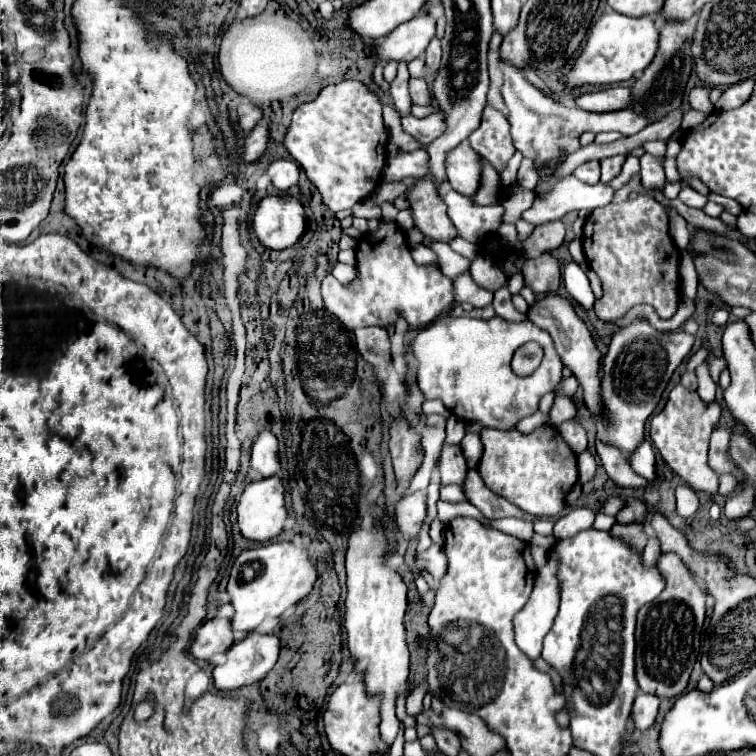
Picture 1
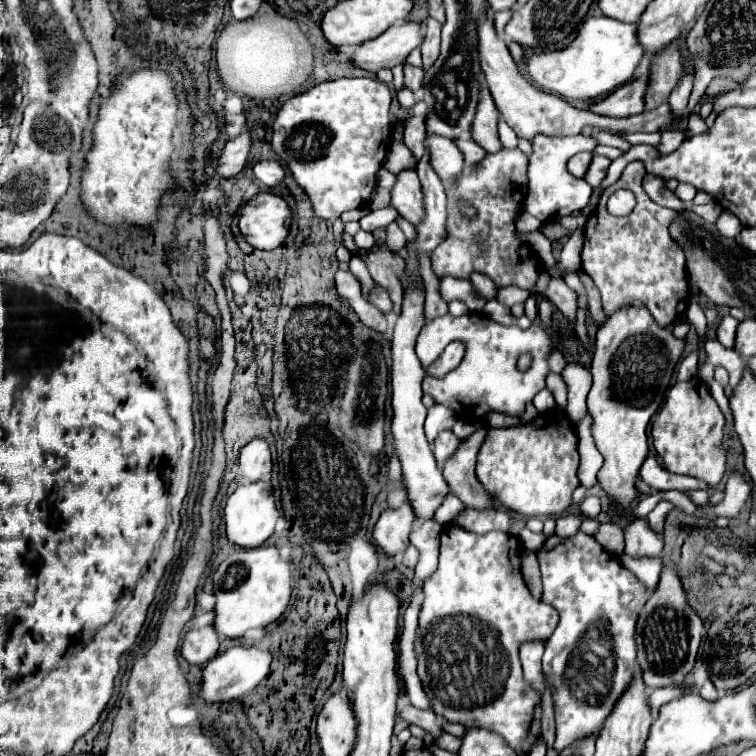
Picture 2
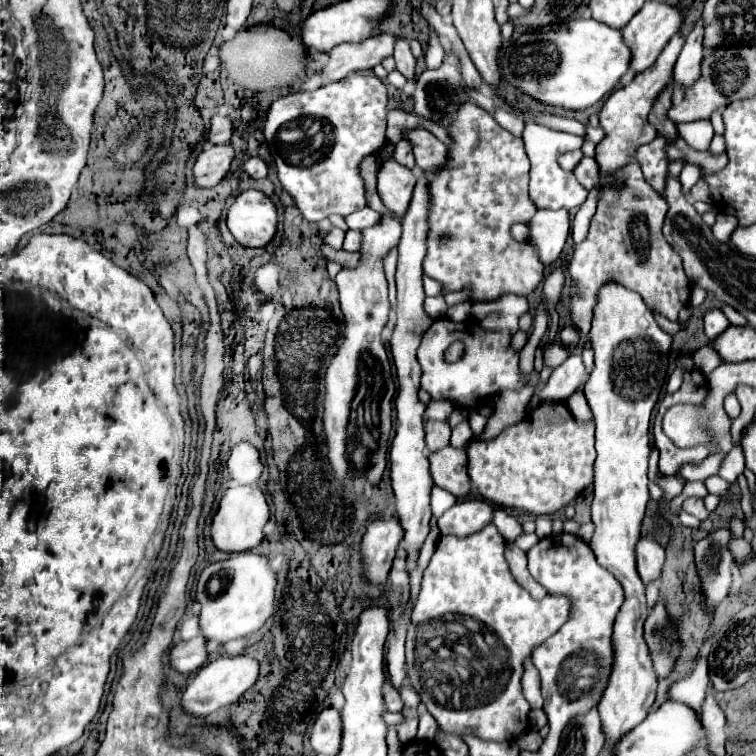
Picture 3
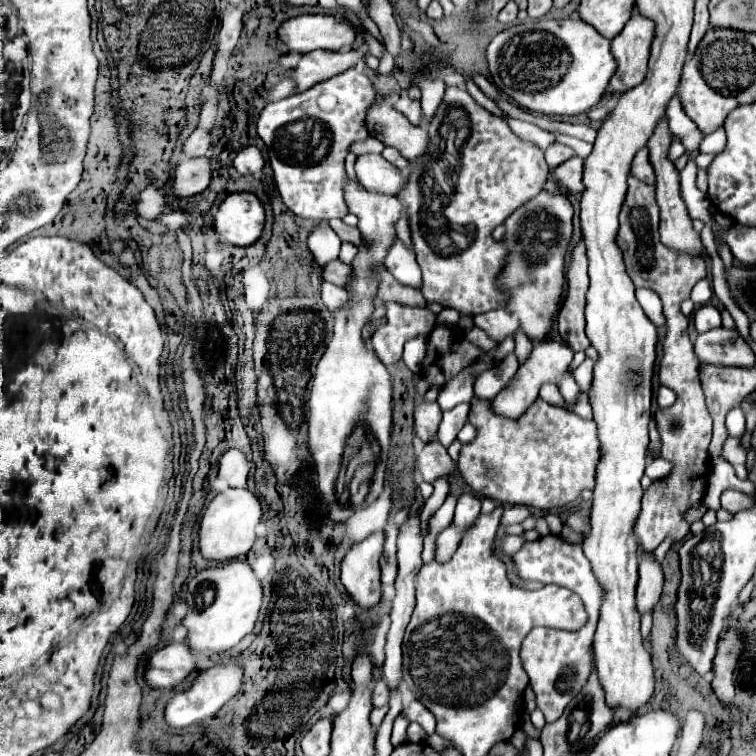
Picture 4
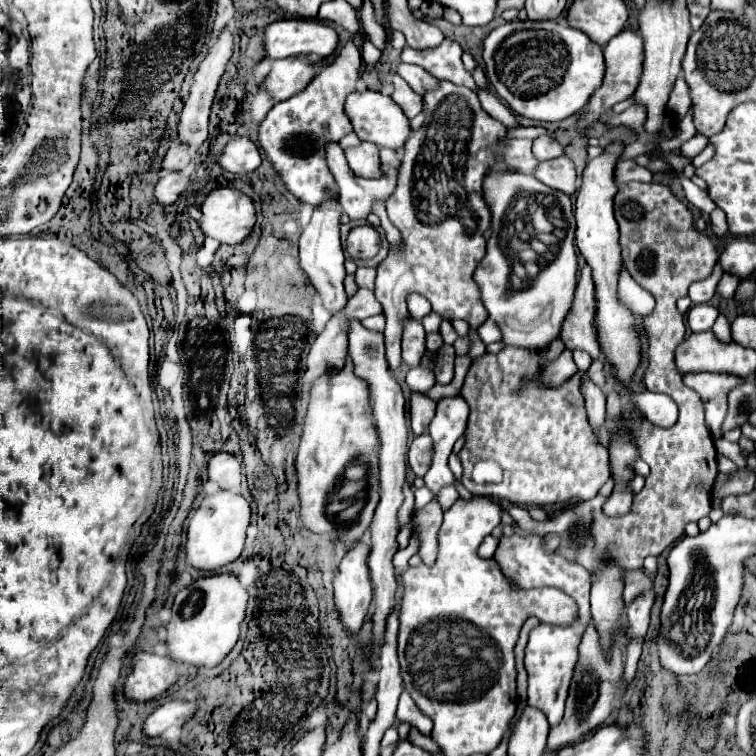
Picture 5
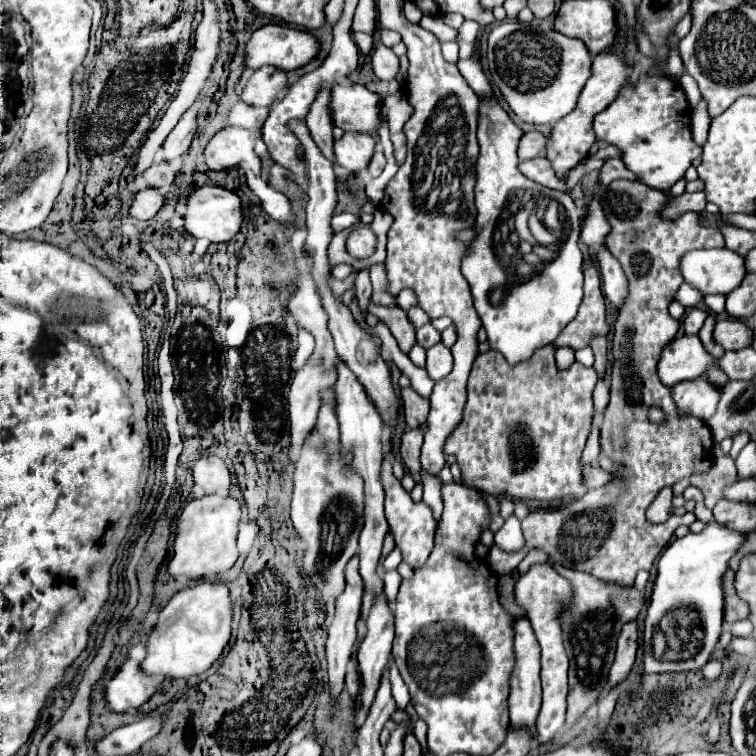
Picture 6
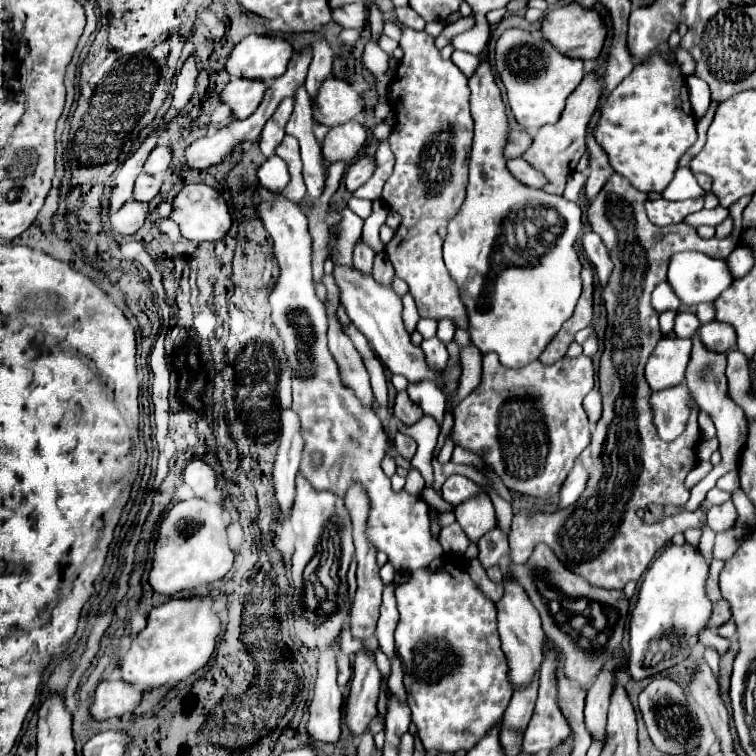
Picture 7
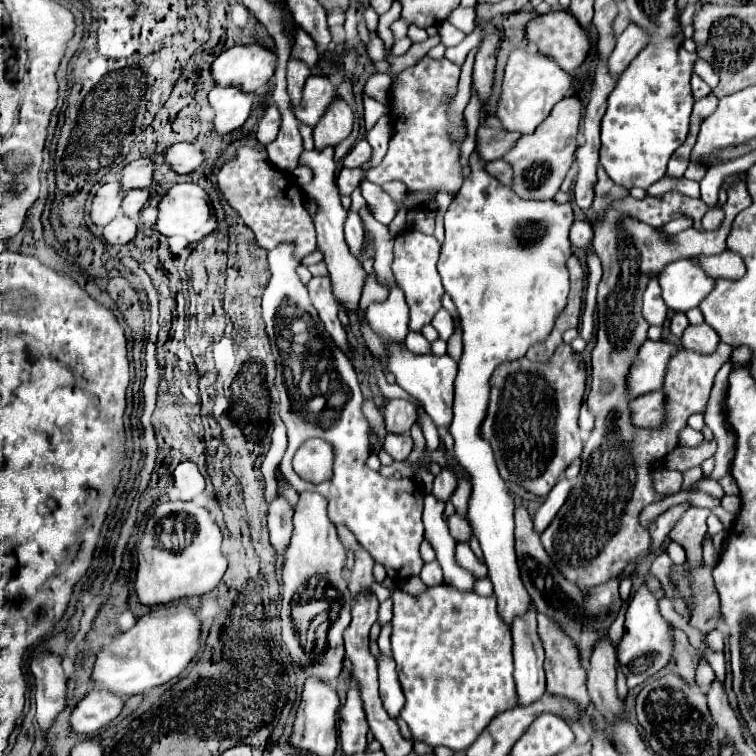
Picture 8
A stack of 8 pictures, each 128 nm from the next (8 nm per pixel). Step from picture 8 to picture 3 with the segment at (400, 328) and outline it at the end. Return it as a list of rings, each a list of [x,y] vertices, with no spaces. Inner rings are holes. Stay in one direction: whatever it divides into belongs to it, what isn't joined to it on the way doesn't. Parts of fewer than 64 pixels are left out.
[[[462,302],[450,307],[446,316],[455,322],[463,322],[470,316],[472,304],[470,302]]]

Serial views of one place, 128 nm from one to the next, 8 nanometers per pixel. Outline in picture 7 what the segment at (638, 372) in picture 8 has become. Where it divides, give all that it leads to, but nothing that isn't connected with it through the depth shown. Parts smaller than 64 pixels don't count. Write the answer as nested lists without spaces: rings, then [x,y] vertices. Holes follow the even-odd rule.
[[[664,336],[656,344],[646,364],[646,380],[650,388],[664,390],[682,384],[690,352],[692,352],[692,340]]]

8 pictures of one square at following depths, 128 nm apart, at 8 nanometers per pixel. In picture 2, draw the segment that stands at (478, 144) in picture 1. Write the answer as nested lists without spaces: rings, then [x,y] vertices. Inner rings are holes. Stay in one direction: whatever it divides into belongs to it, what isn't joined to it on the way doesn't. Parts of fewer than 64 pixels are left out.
[[[484,84],[480,92],[480,104],[476,110],[476,118],[472,124],[472,138],[486,152],[500,152],[502,148],[502,142],[498,138],[498,120],[500,120],[500,112],[488,92],[488,86]]]

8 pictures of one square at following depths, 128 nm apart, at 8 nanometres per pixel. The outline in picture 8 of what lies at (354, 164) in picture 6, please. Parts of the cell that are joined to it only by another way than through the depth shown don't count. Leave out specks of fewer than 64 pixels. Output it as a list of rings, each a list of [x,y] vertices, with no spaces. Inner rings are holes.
[[[344,100],[332,102],[332,108],[328,108],[326,116],[320,120],[318,126],[314,126],[314,142],[316,148],[336,148],[342,140],[350,136],[354,128],[354,112]]]

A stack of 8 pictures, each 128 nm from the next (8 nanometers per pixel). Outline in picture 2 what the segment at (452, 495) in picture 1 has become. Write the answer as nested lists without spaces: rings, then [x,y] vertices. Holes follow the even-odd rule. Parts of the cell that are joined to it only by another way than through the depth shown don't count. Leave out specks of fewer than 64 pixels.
[[[416,286],[404,294],[402,314],[396,320],[394,326],[394,338],[392,338],[392,434],[396,440],[396,454],[402,464],[402,480],[408,486],[408,498],[416,512],[416,516],[432,516],[436,508],[444,502],[450,488],[442,476],[442,470],[438,468],[432,448],[426,442],[424,436],[424,420],[426,420],[426,408],[422,404],[422,378],[424,368],[420,366],[420,360],[414,352],[416,338],[424,326],[424,288]]]

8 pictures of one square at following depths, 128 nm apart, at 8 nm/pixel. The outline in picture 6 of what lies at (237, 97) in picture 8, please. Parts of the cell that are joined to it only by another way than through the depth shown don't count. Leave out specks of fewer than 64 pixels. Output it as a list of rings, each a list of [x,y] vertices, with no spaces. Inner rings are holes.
[[[260,68],[254,72],[254,76],[248,80],[246,88],[242,90],[242,100],[252,106],[270,106],[278,100],[280,94],[284,94],[288,88],[288,72],[280,72],[278,68]]]

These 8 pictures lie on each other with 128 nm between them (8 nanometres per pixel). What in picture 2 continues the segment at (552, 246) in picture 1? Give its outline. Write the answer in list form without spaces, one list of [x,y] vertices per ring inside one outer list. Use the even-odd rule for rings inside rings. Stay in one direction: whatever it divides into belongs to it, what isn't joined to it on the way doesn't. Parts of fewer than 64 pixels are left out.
[[[544,224],[544,226],[540,228],[540,232],[542,232],[550,242],[568,236],[568,230],[566,230],[564,226],[560,226],[560,224]]]

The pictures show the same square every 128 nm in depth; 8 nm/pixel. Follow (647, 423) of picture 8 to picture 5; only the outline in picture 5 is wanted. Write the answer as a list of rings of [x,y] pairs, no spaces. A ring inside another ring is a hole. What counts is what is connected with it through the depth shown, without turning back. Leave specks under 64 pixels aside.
[[[690,372],[684,376],[684,382],[694,388],[702,400],[706,400],[706,424],[714,438],[722,434],[722,422],[728,412],[728,392],[740,386],[744,380],[740,376],[726,376],[714,372]]]

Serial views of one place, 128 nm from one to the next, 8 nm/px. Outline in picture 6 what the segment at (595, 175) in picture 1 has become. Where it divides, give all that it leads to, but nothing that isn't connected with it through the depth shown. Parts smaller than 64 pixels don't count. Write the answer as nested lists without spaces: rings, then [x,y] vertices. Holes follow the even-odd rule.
[[[532,130],[532,132],[526,132],[520,140],[520,146],[518,146],[518,156],[520,160],[530,160],[530,158],[536,158],[536,156],[542,156],[544,154],[544,148],[546,148],[546,136]]]

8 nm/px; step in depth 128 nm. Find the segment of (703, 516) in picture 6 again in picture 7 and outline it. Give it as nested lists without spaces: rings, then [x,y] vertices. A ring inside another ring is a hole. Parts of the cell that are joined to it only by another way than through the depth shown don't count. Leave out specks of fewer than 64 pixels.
[[[698,336],[692,338],[694,342],[694,348],[692,348],[692,358],[690,358],[690,364],[688,364],[688,370],[686,370],[686,384],[696,400],[696,404],[700,406],[700,410],[706,410],[716,426],[716,432],[718,432],[718,440],[720,440],[720,452],[722,452],[722,462],[718,466],[714,466],[714,470],[702,480],[698,482],[694,488],[692,488],[692,496],[690,500],[686,502],[684,510],[698,510],[700,504],[704,502],[706,498],[706,492],[710,488],[716,486],[716,480],[720,476],[724,476],[726,472],[738,468],[738,460],[740,460],[740,452],[746,444],[746,432],[748,432],[748,420],[746,420],[746,414],[740,406],[734,404],[734,400],[730,400],[726,396],[726,390],[728,390],[728,384],[726,384],[726,376],[724,376],[724,368],[726,368],[726,354],[718,354],[718,352],[710,352],[708,348],[704,348],[704,344],[700,342]]]

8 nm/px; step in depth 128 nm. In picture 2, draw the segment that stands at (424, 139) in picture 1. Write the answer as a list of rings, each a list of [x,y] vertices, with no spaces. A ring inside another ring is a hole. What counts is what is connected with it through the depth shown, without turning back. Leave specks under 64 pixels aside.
[[[424,114],[420,116],[408,116],[404,120],[404,144],[410,148],[410,152],[420,160],[424,154],[424,136],[426,136],[426,124],[424,124]]]

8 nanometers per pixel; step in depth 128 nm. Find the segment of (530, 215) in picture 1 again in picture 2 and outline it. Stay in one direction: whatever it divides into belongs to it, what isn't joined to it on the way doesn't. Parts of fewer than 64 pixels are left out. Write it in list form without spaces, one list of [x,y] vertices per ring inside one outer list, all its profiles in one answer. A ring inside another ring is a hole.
[[[536,136],[534,138],[534,154],[530,156],[528,164],[528,196],[524,200],[524,210],[536,216],[540,222],[554,220],[568,216],[572,212],[580,212],[584,206],[588,206],[592,196],[592,186],[586,180],[574,178],[566,164],[568,160],[582,152],[582,150],[594,150],[598,146],[594,136],[566,136],[566,138],[548,138],[548,136]]]

